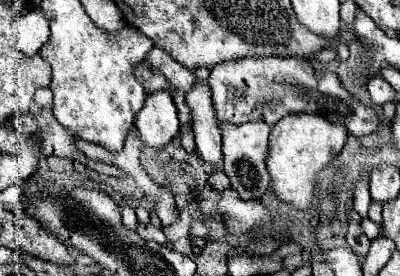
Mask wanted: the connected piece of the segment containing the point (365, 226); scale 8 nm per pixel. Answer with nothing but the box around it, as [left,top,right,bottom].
[362,218,382,240]

